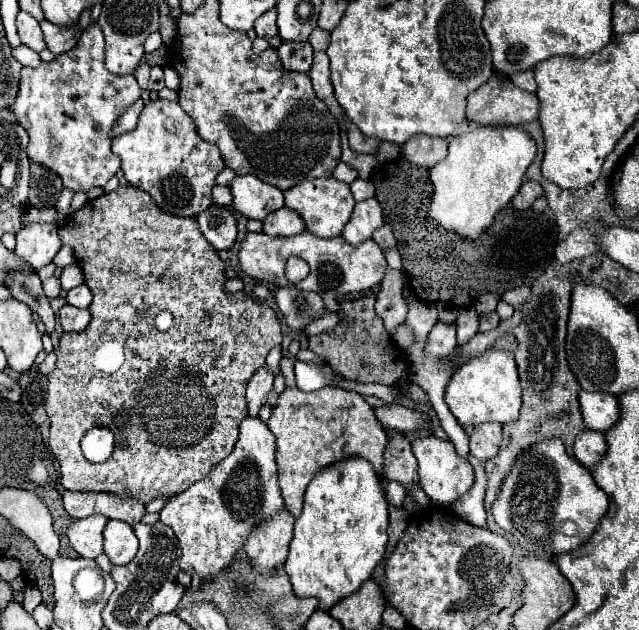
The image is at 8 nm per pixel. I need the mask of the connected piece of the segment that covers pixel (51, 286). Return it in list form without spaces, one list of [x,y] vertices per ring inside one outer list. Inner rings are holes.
[[[50,277],[50,279],[46,279],[46,281],[42,283],[42,287],[44,287],[44,293],[46,293],[48,299],[50,299],[50,297],[58,297],[58,293],[62,291],[62,287],[60,287],[60,279],[58,279],[58,277]]]

